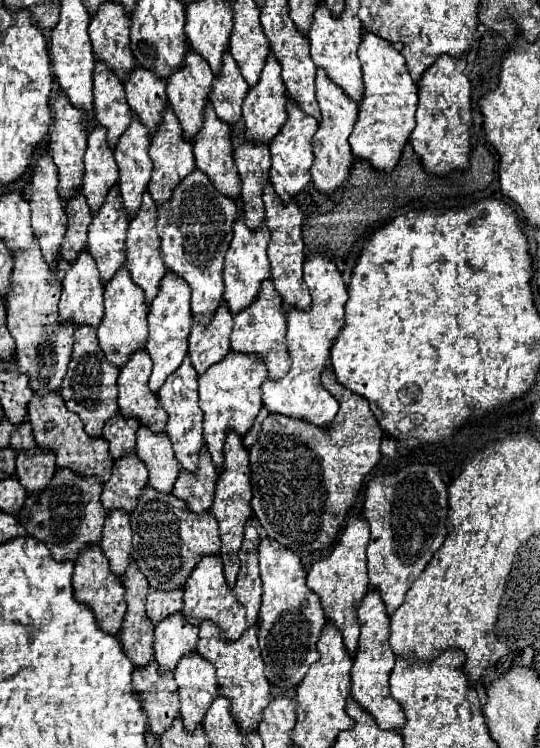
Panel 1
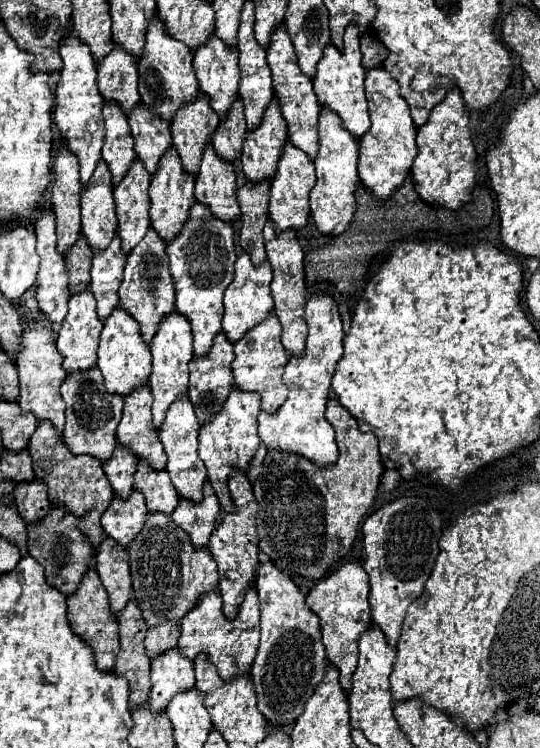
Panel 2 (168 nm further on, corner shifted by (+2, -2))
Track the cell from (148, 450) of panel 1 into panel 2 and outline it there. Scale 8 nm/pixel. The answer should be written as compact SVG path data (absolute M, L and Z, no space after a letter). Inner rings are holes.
M140 461L134 475L134 489L144 493L150 513L172 515L172 509L178 505L178 493L172 487L172 481L166 471L154 471L148 463Z

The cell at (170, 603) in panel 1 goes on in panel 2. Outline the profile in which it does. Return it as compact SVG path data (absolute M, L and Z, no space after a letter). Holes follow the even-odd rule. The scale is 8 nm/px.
M170 621L148 629L146 639L144 639L148 657L152 659L152 657L158 657L160 653L166 653L168 649L174 649L178 645L178 637L180 637L180 627Z

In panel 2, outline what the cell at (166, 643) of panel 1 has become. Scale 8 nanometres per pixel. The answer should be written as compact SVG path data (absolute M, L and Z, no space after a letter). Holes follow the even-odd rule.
M172 649L160 657L152 659L152 693L150 711L160 715L166 711L168 703L176 693L194 687L194 665L190 659L182 657L178 649Z

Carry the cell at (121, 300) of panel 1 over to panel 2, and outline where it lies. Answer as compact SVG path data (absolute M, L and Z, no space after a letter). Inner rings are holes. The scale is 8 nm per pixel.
M114 309L114 313L104 321L100 347L98 347L98 369L104 375L104 387L108 393L118 393L126 397L132 389L146 385L150 377L150 349L140 335L140 327L124 309Z

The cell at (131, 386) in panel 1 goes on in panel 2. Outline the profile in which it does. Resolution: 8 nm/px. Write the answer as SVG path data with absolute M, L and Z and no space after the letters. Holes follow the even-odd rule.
M138 387L128 397L124 397L124 415L118 425L118 443L130 449L138 459L148 461L156 471L166 465L166 455L158 439L158 431L152 425L152 393L150 389Z

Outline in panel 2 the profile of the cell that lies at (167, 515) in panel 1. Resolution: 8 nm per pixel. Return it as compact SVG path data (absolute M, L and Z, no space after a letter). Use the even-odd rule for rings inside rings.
M150 513L144 529L130 547L130 573L136 605L148 627L160 621L182 621L188 609L194 609L204 593L218 589L216 561L206 547L196 549L178 525L164 513Z

